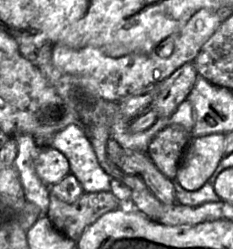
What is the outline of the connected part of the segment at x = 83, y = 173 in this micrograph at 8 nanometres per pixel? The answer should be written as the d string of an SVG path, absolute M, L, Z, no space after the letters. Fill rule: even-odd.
M71 124L47 141L66 156L70 174L81 183L84 193L110 191L110 177L100 166L83 127Z

